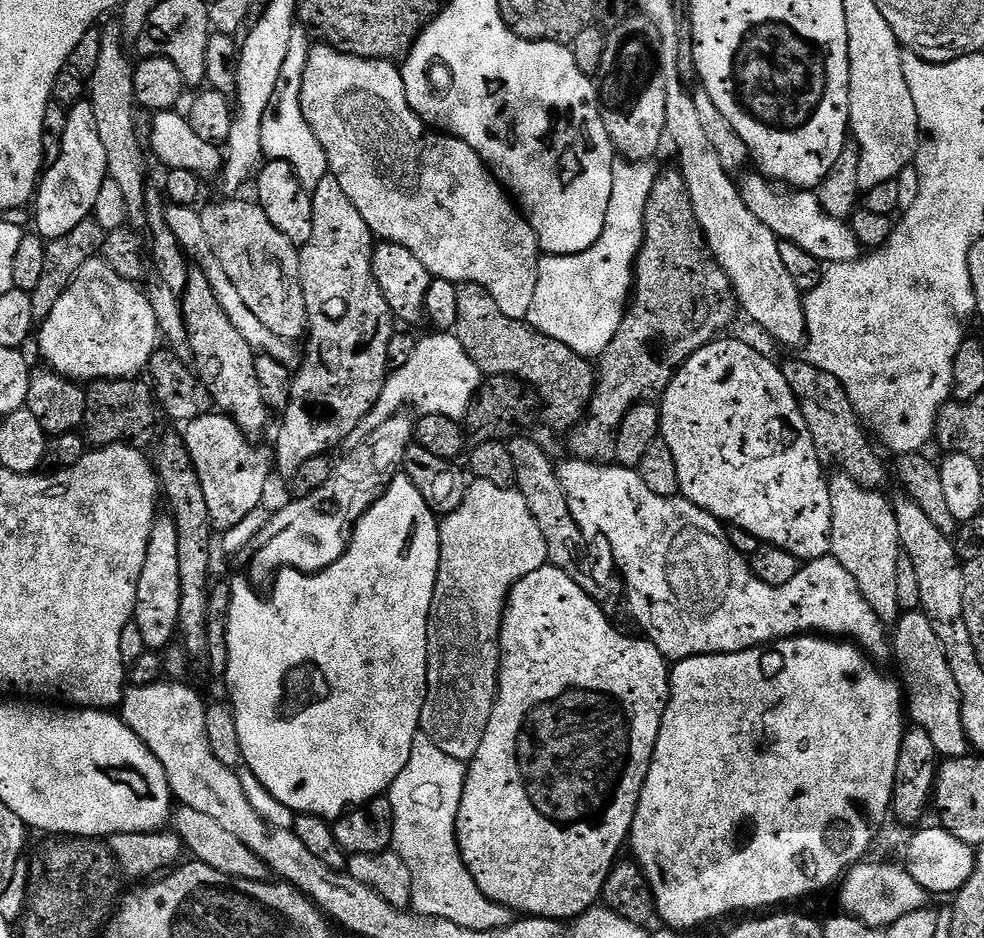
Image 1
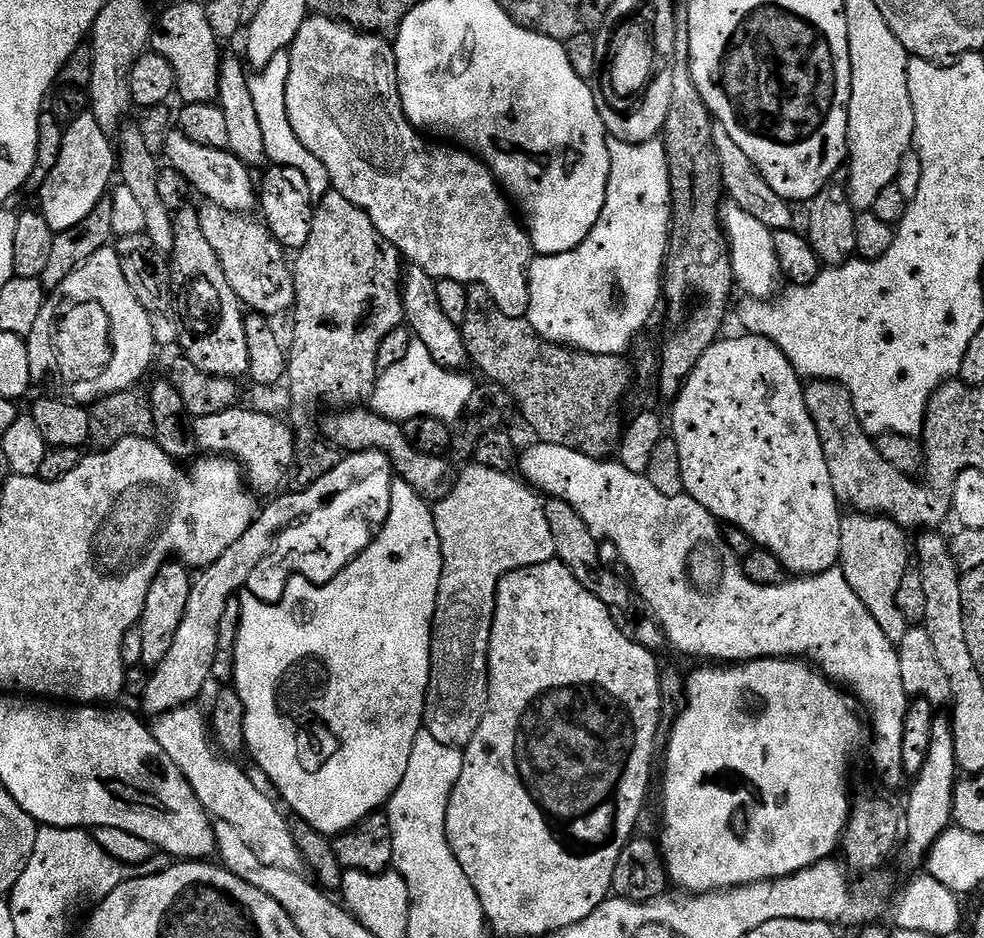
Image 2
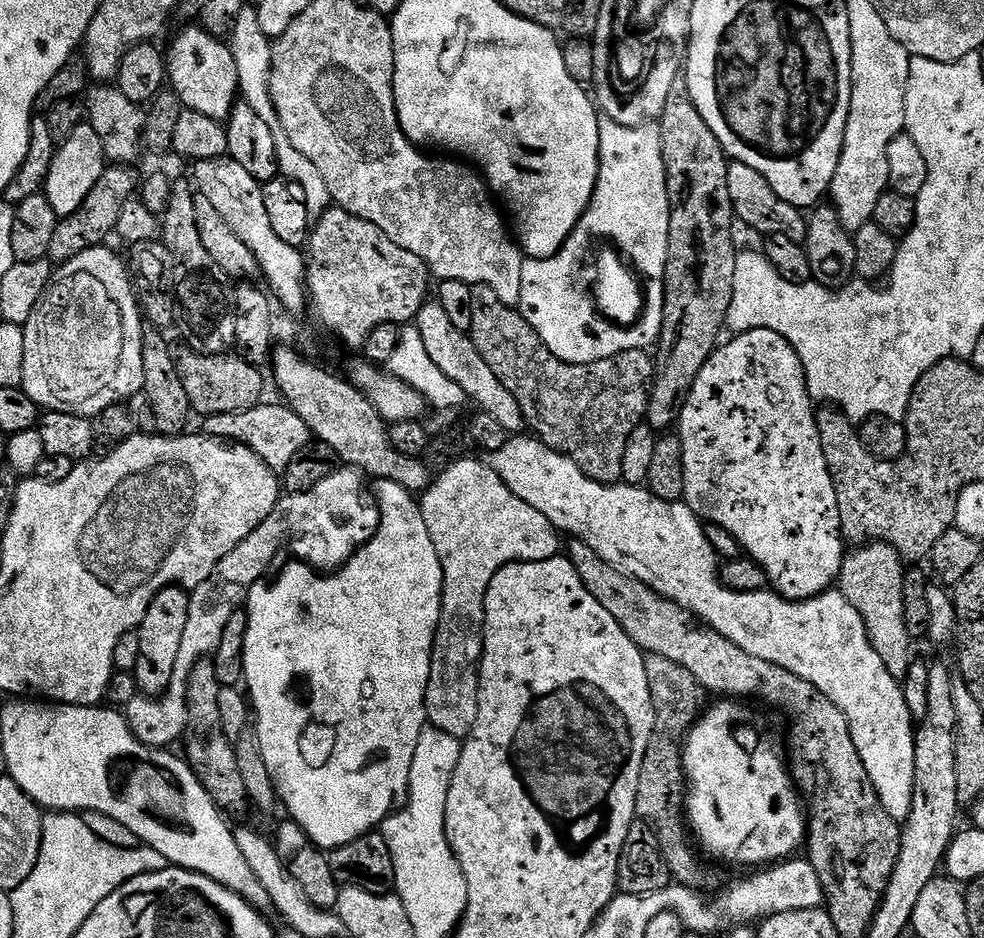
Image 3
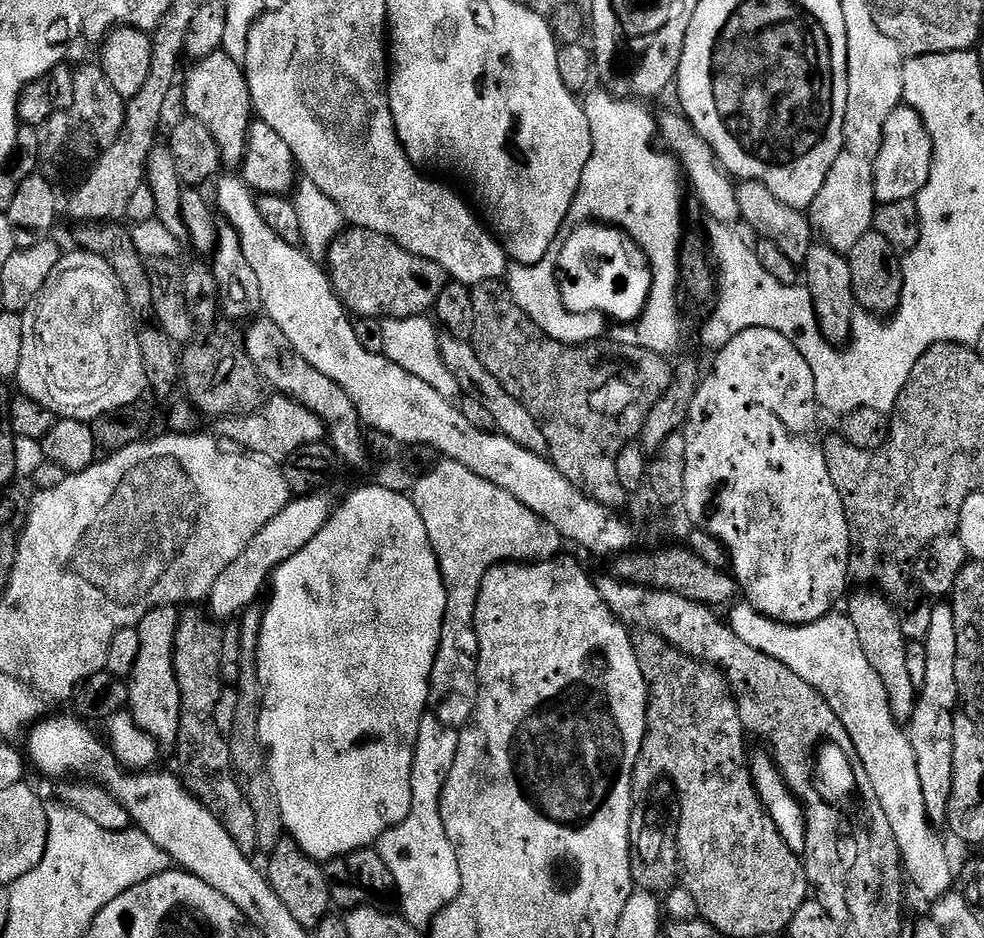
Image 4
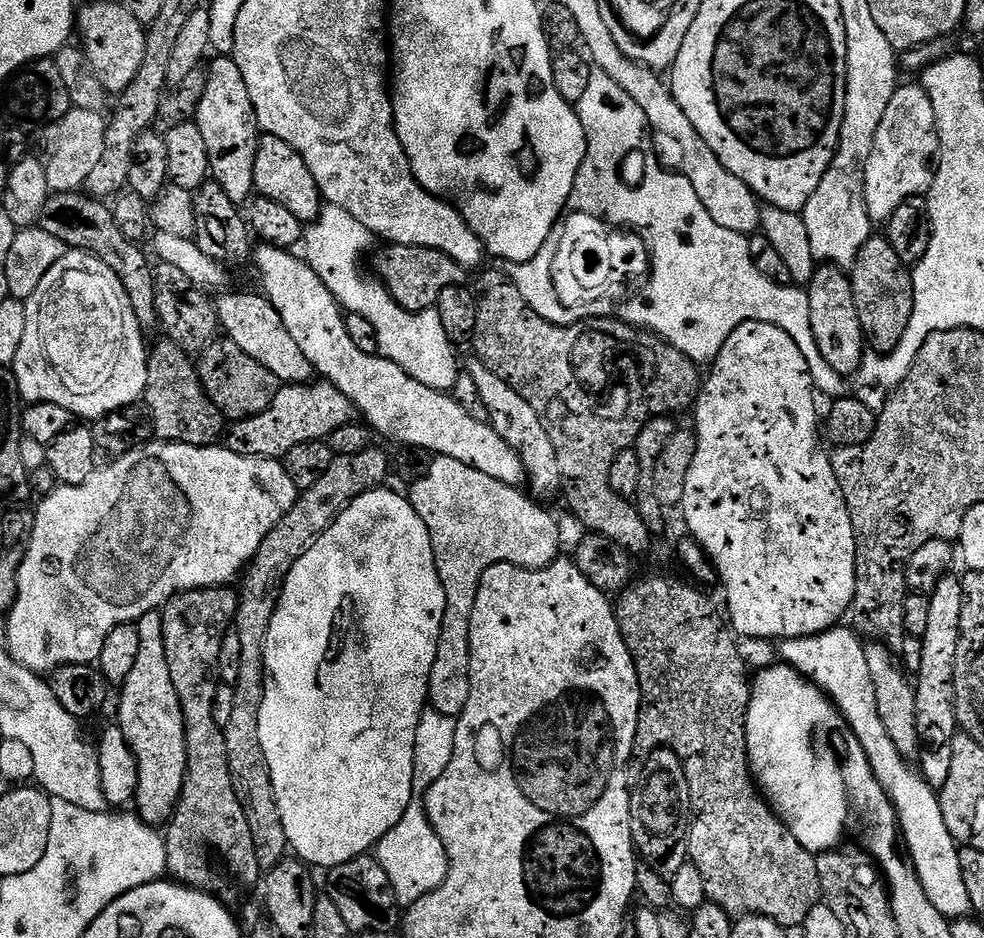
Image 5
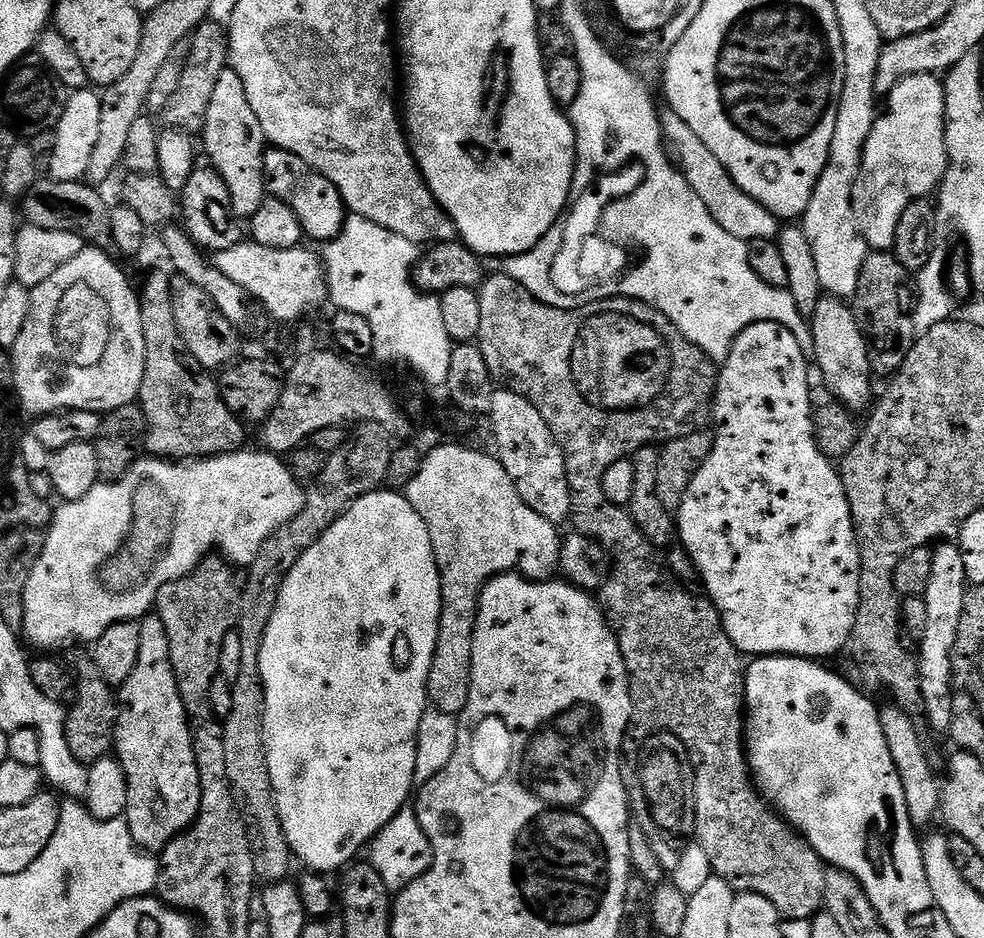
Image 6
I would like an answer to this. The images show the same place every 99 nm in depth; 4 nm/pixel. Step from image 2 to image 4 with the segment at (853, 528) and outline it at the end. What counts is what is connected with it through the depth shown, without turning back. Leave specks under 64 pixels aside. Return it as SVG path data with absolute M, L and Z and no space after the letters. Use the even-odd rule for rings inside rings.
M856 590L847 597L847 615L852 617L854 630L858 630L858 642L862 642L862 650L866 650L866 658L870 666L874 666L886 692L890 698L890 710L894 718L901 722L912 719L918 691L913 685L906 663L906 652L909 640L902 634L902 622L899 611L894 607L893 601L879 590Z

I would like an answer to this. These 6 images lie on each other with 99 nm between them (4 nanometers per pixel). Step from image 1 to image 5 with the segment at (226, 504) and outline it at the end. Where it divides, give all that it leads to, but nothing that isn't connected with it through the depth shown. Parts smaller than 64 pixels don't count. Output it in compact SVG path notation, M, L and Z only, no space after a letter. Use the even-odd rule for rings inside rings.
M327 382L286 384L281 386L274 402L270 402L270 406L262 410L262 414L235 421L227 429L226 446L234 454L280 460L286 454L290 454L294 446L302 446L302 442L324 440L332 431L346 426L353 416L354 409L351 401L333 384Z

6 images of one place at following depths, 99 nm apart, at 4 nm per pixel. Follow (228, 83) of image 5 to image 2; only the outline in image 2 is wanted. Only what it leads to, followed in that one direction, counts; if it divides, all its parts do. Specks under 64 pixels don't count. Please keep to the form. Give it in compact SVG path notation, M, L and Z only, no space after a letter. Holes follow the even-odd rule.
M203 3L170 5L155 21L150 48L170 62L176 79L176 92L184 104L211 104L219 97L222 44L214 30L210 30L210 22L206 22Z

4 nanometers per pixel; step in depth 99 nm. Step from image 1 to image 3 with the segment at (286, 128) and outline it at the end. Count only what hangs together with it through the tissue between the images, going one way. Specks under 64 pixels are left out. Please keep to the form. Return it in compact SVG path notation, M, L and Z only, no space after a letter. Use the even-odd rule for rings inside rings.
M246 6L238 16L238 22L230 37L230 47L238 66L238 82L243 103L248 104L250 110L254 110L254 114L258 114L258 118L262 118L262 122L270 126L278 150L280 176L285 180L298 182L298 186L306 190L306 210L310 210L313 218L319 218L333 207L332 195L330 190L326 190L326 178L322 178L322 170L318 170L318 166L314 166L314 162L310 162L306 154L298 154L290 138L286 138L286 130L282 130L282 122L272 101L272 46L273 41L264 33L258 22L256 8Z

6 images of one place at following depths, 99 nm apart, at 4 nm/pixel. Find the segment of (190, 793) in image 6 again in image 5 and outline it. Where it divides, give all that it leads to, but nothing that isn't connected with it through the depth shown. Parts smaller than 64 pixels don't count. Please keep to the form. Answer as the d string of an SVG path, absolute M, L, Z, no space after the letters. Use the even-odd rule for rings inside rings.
M159 611L148 612L135 621L138 630L138 658L130 678L119 689L120 719L118 725L137 760L138 780L134 808L141 820L153 826L167 825L180 803L182 786L188 773L186 730L182 706L170 679L166 662L166 642L162 634L164 617Z

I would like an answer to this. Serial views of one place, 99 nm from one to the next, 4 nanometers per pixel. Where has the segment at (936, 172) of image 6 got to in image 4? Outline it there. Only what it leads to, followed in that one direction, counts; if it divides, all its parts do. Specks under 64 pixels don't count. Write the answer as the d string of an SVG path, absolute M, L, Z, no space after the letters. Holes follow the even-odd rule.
M901 106L886 118L884 123L884 141L878 154L874 190L880 204L910 200L919 196L930 178L932 165L932 139L926 130L924 120L913 108Z

